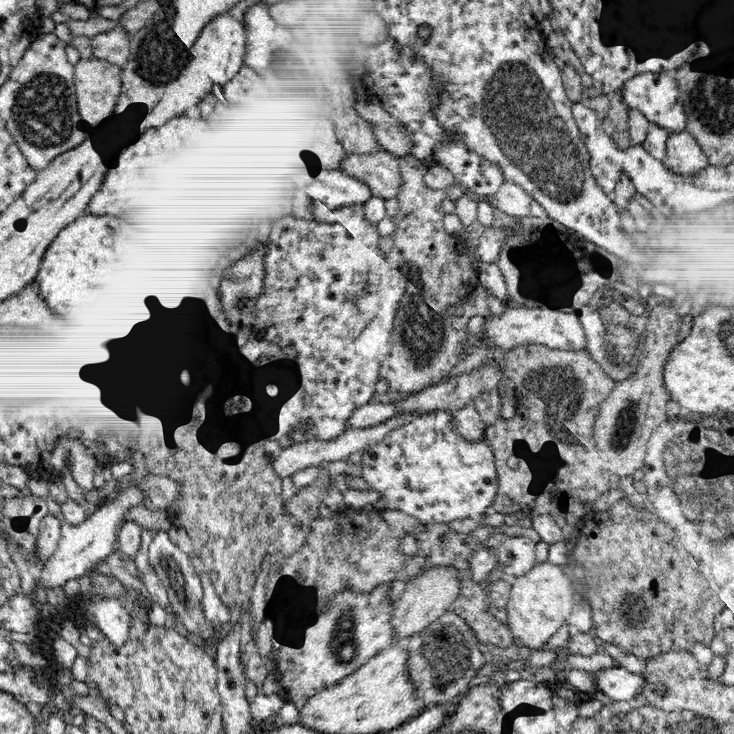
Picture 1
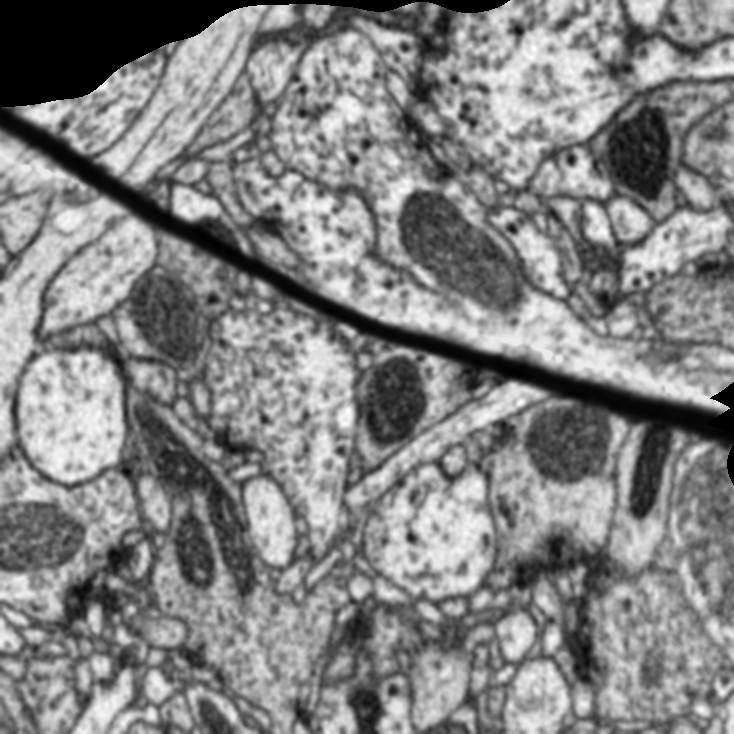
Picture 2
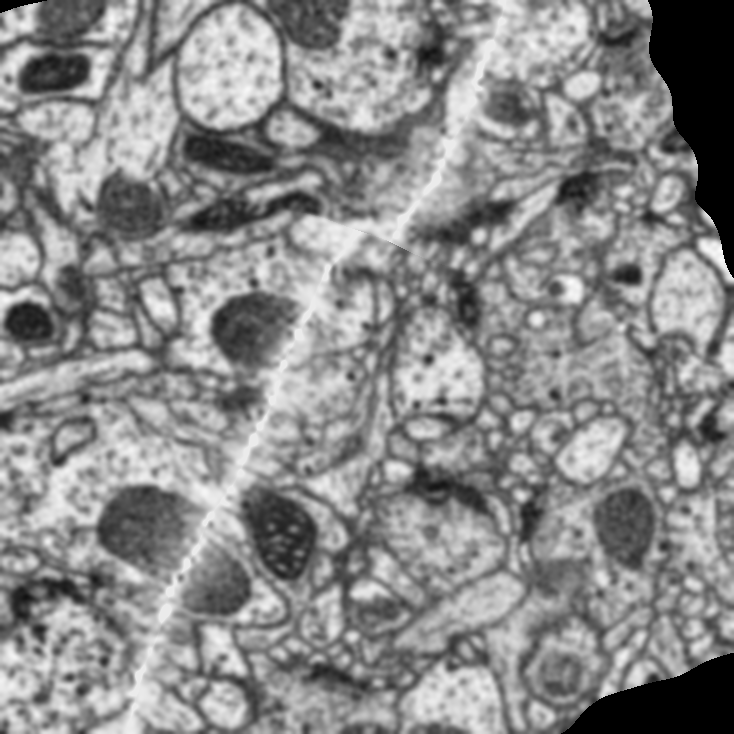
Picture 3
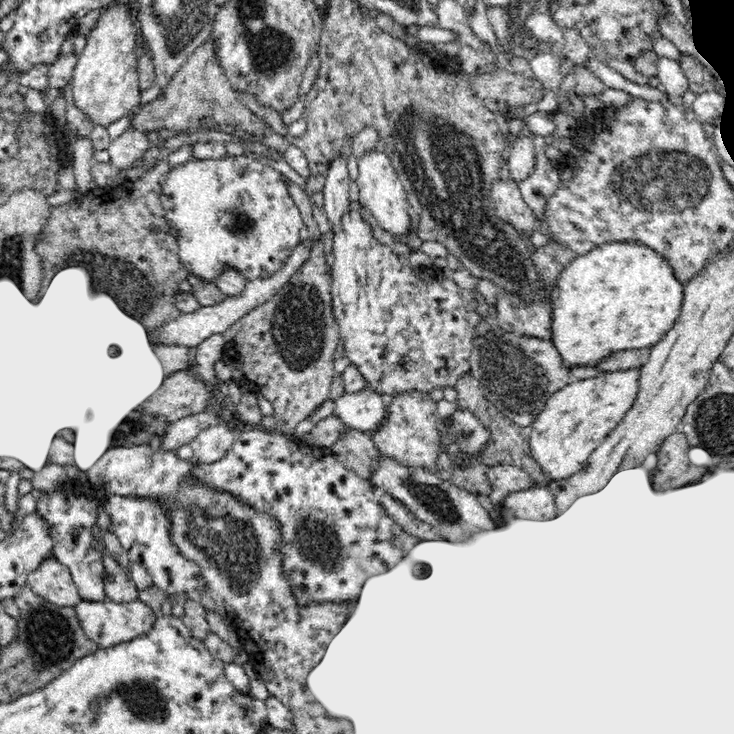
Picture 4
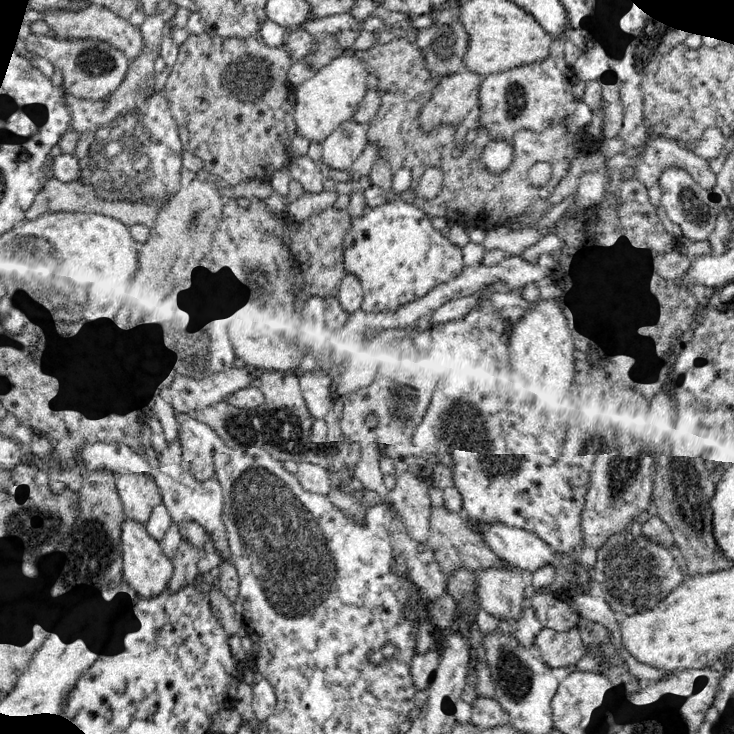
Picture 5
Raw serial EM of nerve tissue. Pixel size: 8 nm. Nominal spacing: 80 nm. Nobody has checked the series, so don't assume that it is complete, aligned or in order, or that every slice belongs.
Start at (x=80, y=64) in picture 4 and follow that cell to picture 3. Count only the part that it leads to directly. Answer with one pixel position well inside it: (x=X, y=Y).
(x=588, y=456)

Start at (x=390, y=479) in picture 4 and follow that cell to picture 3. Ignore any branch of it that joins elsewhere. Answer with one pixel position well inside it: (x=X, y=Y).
(x=26, y=316)

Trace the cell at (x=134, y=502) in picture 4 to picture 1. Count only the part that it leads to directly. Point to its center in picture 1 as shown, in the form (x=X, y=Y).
(x=671, y=195)

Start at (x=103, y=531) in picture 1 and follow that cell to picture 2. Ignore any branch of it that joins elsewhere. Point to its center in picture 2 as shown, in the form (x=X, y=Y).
(x=105, y=702)

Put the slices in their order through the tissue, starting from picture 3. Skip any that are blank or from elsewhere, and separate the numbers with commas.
3, 5, 1, 2, 4

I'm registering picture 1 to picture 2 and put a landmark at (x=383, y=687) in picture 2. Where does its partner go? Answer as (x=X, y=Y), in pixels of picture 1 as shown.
(x=367, y=588)

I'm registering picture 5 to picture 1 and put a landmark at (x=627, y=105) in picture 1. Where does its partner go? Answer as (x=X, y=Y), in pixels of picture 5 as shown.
(x=179, y=562)

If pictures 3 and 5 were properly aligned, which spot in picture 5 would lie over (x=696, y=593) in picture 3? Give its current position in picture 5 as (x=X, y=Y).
(x=185, y=12)

